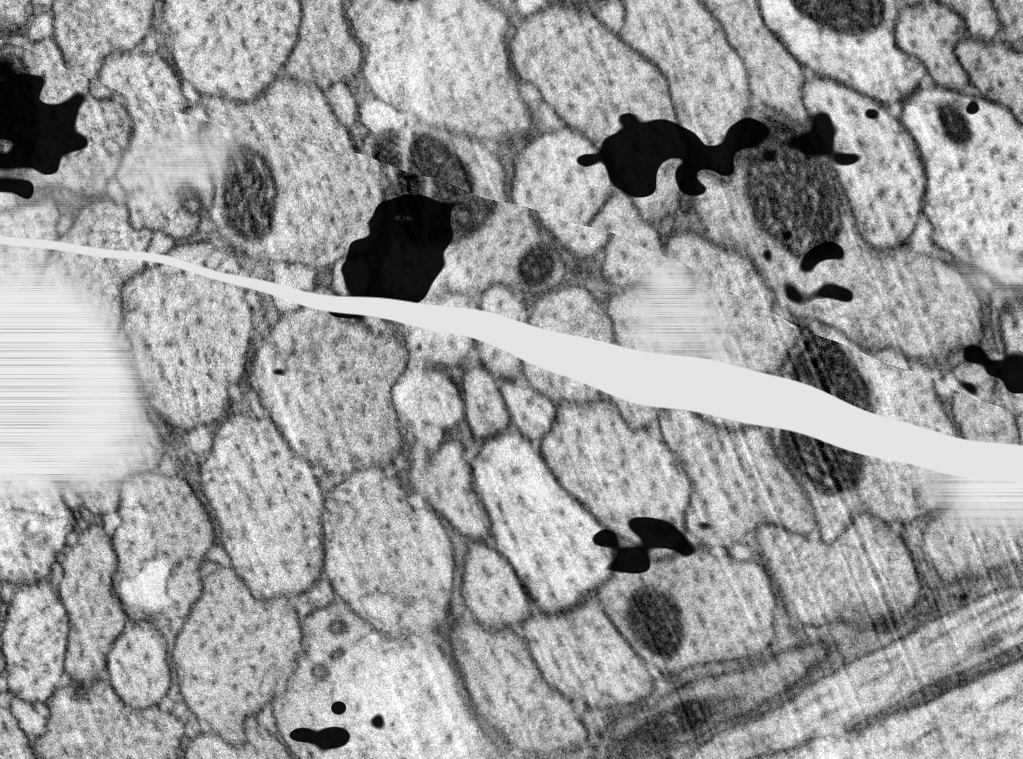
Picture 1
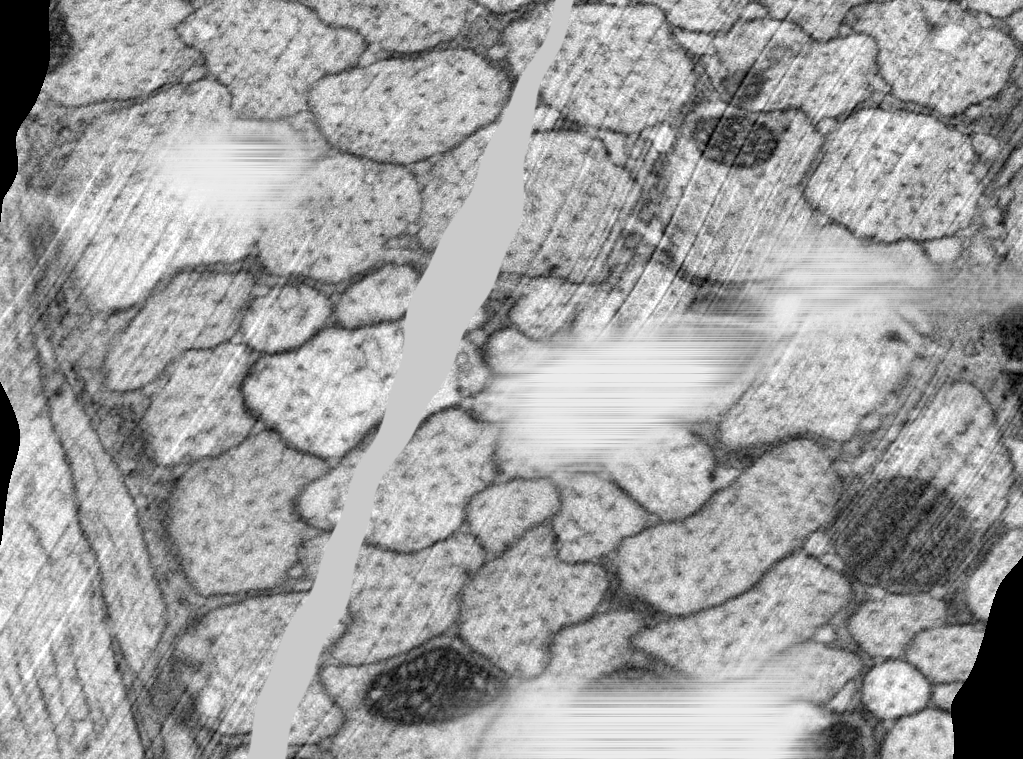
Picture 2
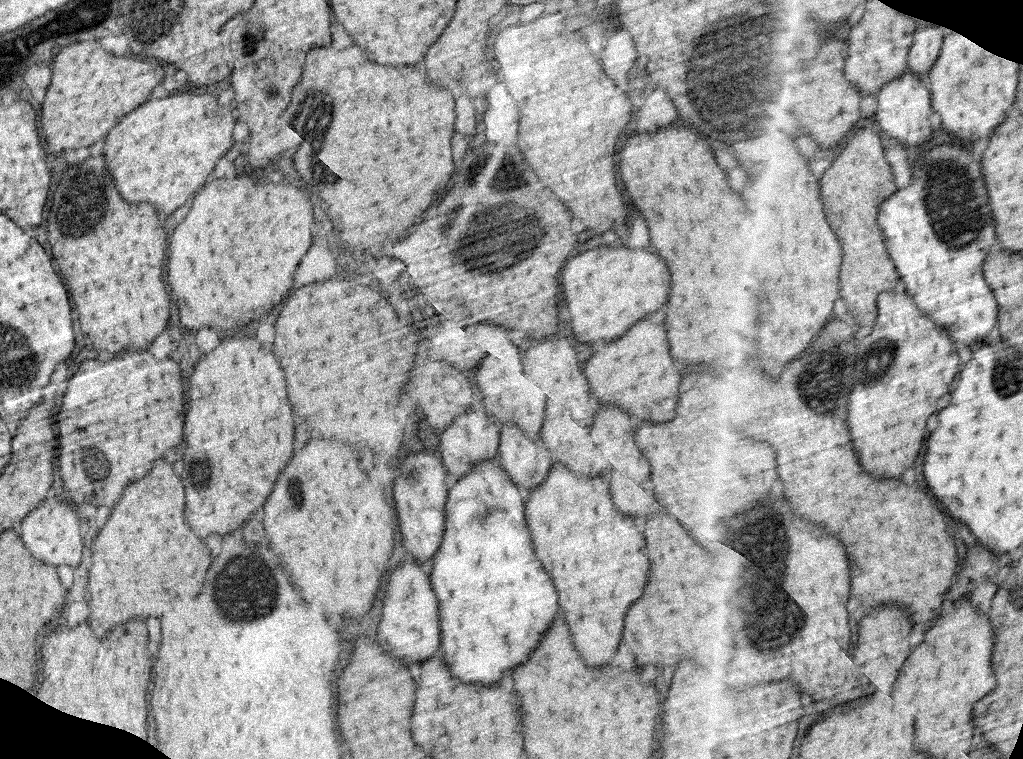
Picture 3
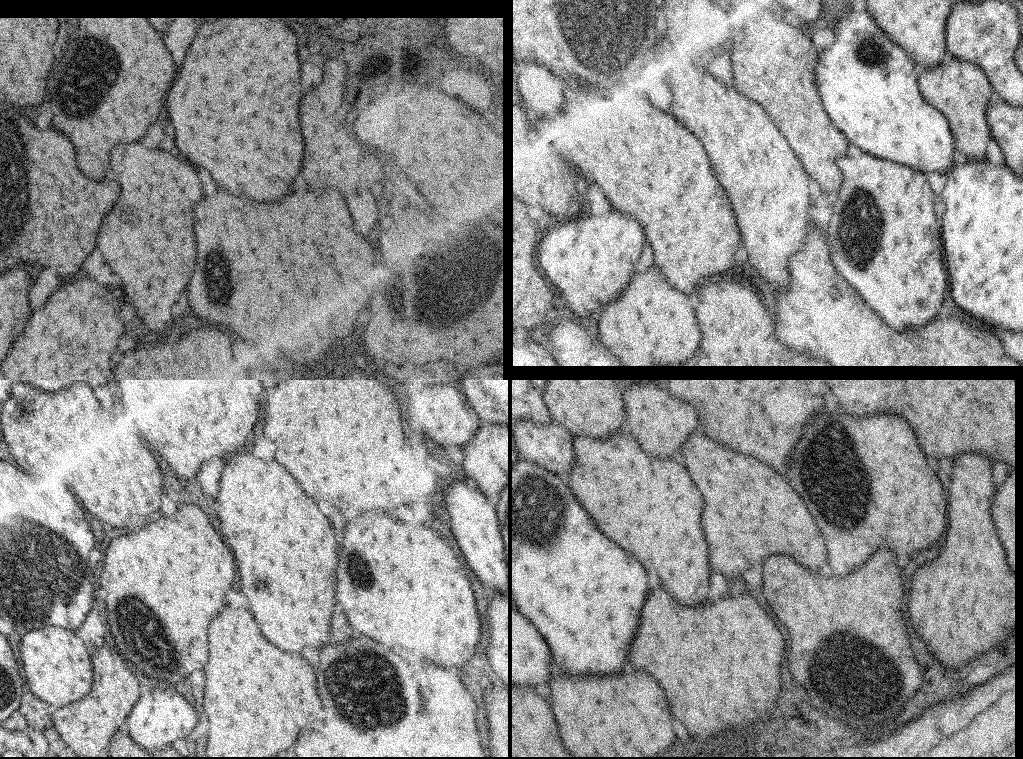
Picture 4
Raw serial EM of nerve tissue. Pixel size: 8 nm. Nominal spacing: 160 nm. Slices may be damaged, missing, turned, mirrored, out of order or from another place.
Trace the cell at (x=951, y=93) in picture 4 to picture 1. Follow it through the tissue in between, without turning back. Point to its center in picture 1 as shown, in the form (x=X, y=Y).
(x=931, y=33)

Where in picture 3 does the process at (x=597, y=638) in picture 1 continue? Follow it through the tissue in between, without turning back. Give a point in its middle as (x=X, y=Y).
(x=483, y=747)

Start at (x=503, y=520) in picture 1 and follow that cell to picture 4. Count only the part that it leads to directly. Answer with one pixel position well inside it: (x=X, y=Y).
(x=586, y=592)

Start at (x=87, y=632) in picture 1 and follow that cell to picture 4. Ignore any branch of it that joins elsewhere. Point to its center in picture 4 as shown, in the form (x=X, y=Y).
(x=85, y=726)

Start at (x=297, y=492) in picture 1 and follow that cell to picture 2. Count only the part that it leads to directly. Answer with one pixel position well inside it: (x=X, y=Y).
(x=400, y=109)

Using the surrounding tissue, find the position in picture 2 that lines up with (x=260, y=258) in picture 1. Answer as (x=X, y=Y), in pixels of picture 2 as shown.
(x=689, y=144)

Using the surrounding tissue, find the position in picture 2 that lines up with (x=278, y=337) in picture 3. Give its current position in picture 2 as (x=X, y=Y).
(x=490, y=122)

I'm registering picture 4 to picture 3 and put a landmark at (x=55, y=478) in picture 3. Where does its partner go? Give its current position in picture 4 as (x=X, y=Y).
(x=126, y=646)

